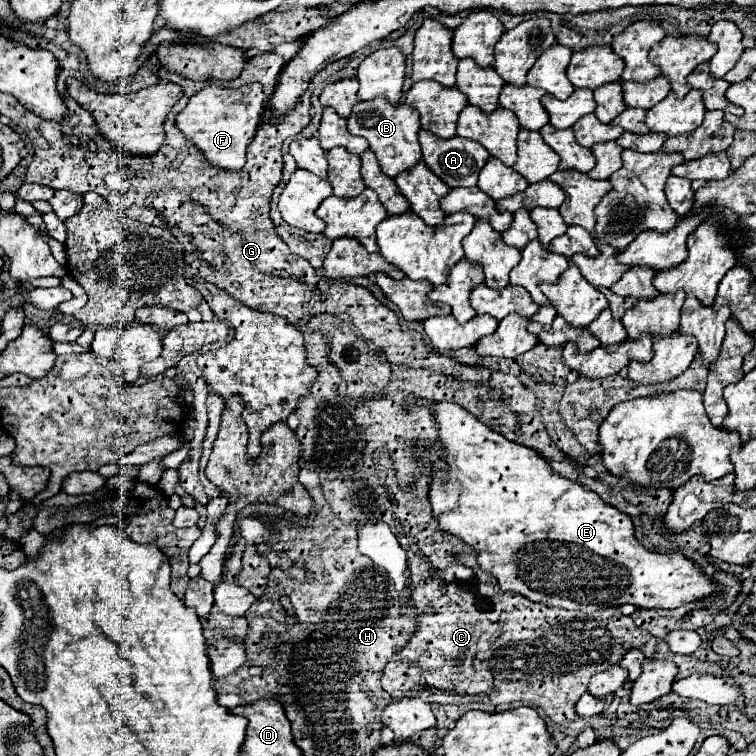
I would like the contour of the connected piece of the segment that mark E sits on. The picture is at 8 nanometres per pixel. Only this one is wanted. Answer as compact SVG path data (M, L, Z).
M423 401L423 405L431 411L435 423L439 427L437 443L443 447L445 463L447 463L445 469L435 469L431 463L425 463L425 467L431 469L431 475L433 475L433 479L429 483L429 501L431 501L433 517L437 519L441 531L447 531L447 533L463 539L477 553L477 565L483 571L491 573L497 579L497 583L501 583L501 591L519 593L519 595L523 595L531 601L543 603L547 607L559 607L559 609L569 609L569 611L585 611L585 613L591 613L591 611L597 611L597 609L607 609L607 607L617 607L617 605L625 605L625 603L631 603L631 605L643 607L643 609L675 609L683 603L703 599L703 597L707 597L715 591L715 585L703 575L703 571L695 563L685 559L681 553L651 553L651 551L643 549L635 539L633 521L631 521L629 515L625 515L625 513L617 511L615 507L603 503L603 499L597 493L585 489L583 485L561 477L557 471L553 471L549 467L549 463L541 455L537 455L537 451L505 439L501 433L495 433L493 429L485 427L475 415L471 415L469 411L465 411L461 405L457 405L453 401L441 401L441 403Z

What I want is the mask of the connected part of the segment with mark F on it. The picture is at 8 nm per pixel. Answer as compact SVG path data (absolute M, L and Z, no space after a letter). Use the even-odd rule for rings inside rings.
M249 83L249 101L239 89L207 85L193 95L187 107L177 115L177 129L203 153L205 161L223 171L241 171L245 165L247 147L251 145L255 131L265 109L265 95L259 83Z

